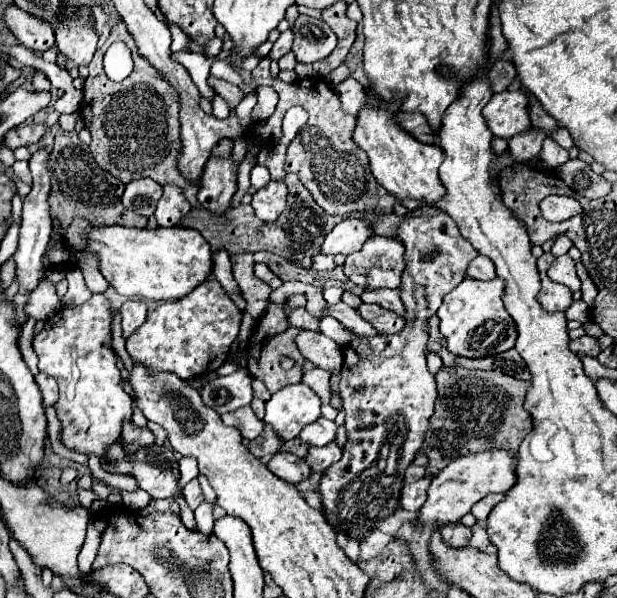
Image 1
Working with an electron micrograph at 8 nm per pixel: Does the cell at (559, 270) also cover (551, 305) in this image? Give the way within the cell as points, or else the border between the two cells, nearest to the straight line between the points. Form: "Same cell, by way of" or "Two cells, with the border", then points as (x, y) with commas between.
Two cells, with the border (546, 272), (549, 275), (549, 278), (553, 280), (553, 282), (558, 282), (559, 284), (567, 286), (567, 288), (569, 288), (569, 290), (572, 293)

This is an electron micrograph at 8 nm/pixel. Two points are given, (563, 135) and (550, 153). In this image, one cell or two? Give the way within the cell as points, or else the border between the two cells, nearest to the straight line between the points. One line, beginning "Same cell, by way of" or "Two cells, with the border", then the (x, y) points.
Two cells, with the border (551, 137), (559, 146), (569, 151)

